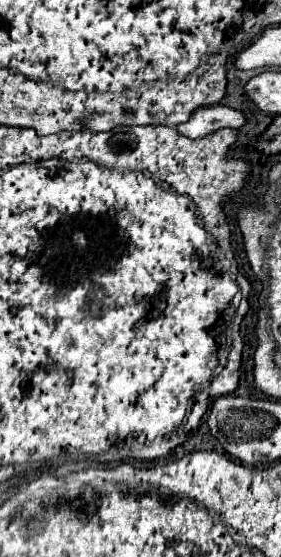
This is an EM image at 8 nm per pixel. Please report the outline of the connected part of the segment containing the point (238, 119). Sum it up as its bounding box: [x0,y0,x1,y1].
[178,105,246,139]

